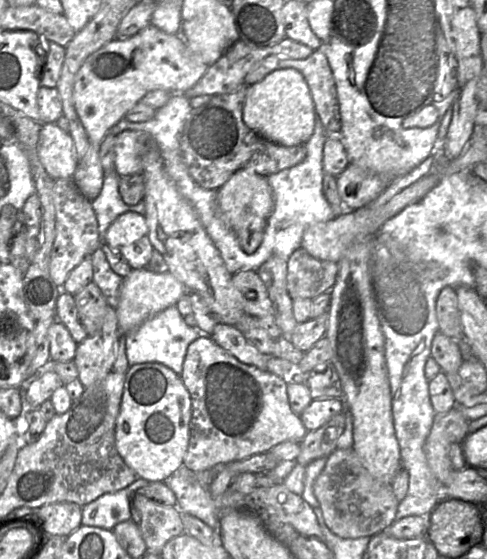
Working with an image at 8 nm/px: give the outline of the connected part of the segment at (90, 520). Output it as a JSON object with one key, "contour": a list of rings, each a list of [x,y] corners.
{"contour":[[[137,478],[129,486],[107,493],[82,507],[82,525],[113,530],[120,522],[130,520],[130,501],[132,494],[150,482]]]}

